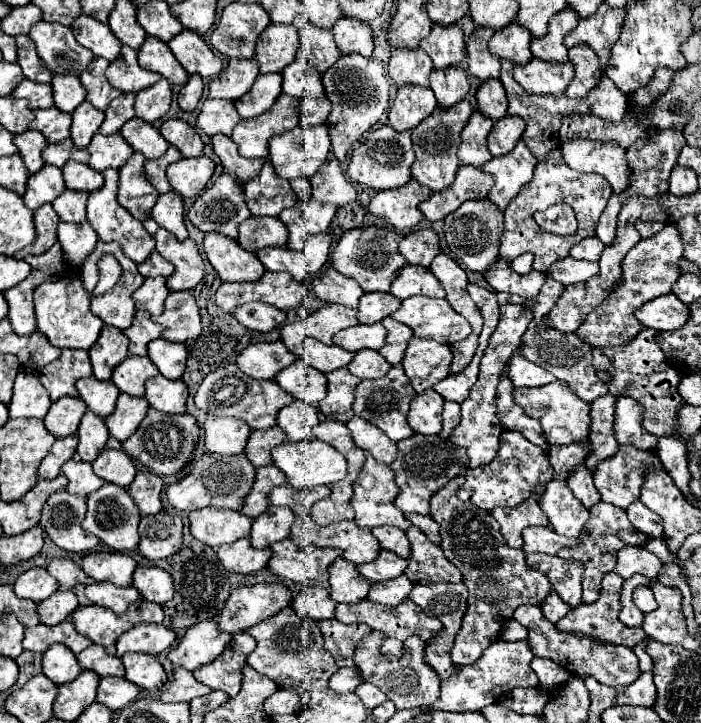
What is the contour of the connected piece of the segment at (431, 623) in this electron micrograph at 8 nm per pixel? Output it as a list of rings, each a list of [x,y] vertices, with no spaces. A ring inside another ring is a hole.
[[[368,599],[364,601],[358,601],[358,603],[352,603],[352,605],[346,605],[346,603],[338,603],[336,605],[336,619],[340,623],[366,623],[370,625],[372,629],[376,631],[382,631],[386,637],[394,637],[394,639],[400,639],[400,641],[406,641],[410,635],[418,635],[422,641],[430,641],[440,629],[440,621],[436,617],[428,617],[416,603],[412,603],[410,599],[402,601],[400,605],[396,607],[386,607],[386,605],[380,605],[380,603],[372,603]]]

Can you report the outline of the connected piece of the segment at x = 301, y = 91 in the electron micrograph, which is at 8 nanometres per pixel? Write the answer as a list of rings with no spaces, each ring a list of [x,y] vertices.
[[[296,59],[282,71],[282,77],[284,77],[282,89],[286,95],[298,97],[298,99],[324,95],[320,73],[316,69],[312,69],[312,65],[308,65],[308,61]]]

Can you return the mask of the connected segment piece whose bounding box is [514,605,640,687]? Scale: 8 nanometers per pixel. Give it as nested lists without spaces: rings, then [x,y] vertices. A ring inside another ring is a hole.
[[[520,605],[520,609],[516,609],[516,613],[514,613],[514,619],[528,629],[526,641],[528,641],[528,645],[536,657],[552,659],[576,677],[582,677],[582,679],[594,677],[596,681],[600,681],[604,685],[616,687],[616,685],[630,685],[640,675],[634,651],[630,651],[628,647],[620,647],[620,645],[612,645],[606,641],[596,641],[596,639],[584,637],[582,633],[558,631],[556,625],[552,625],[544,617],[542,609],[536,605]]]

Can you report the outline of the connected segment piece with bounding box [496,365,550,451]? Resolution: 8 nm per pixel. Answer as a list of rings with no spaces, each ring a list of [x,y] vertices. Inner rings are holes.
[[[506,365],[504,373],[500,375],[500,385],[498,385],[498,391],[496,391],[496,409],[498,409],[500,425],[508,431],[522,433],[530,443],[548,451],[550,443],[546,441],[546,437],[540,429],[540,423],[536,419],[524,415],[524,409],[520,409],[520,405],[514,403],[512,391],[514,391],[514,385],[508,377],[508,365]]]

